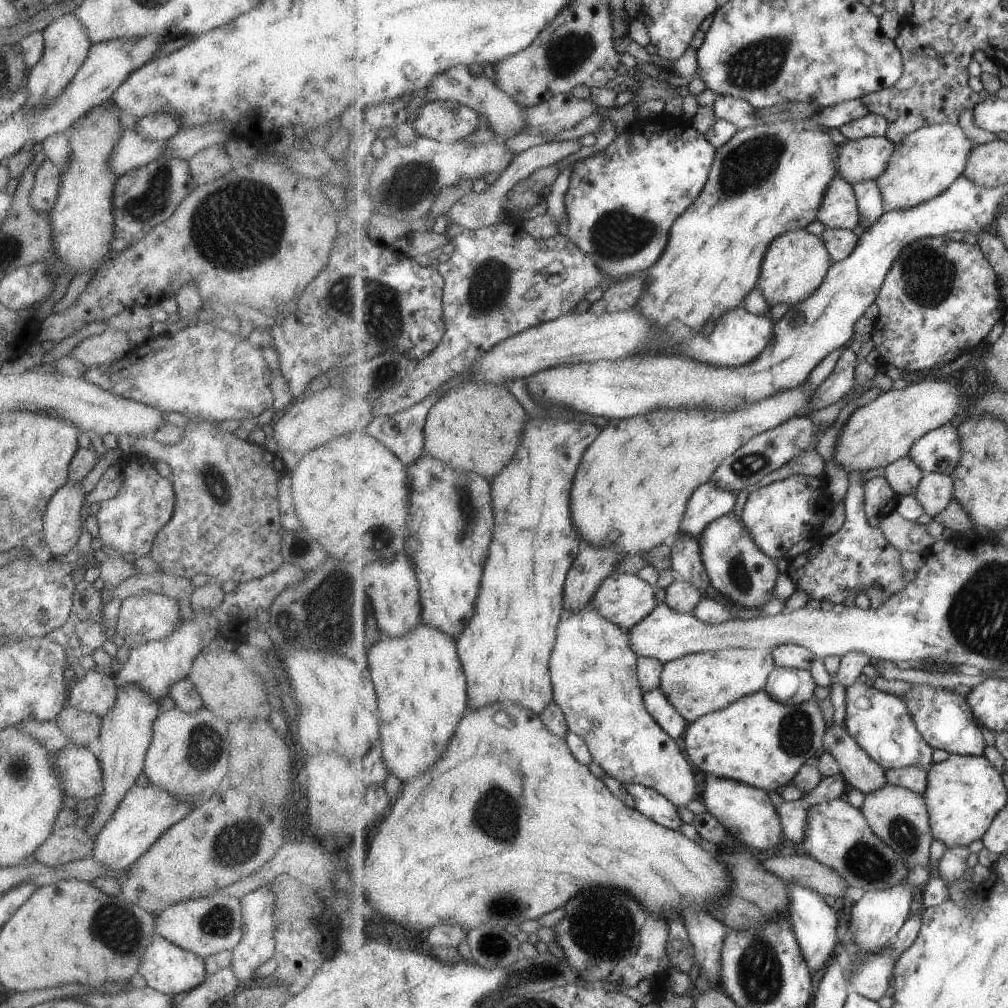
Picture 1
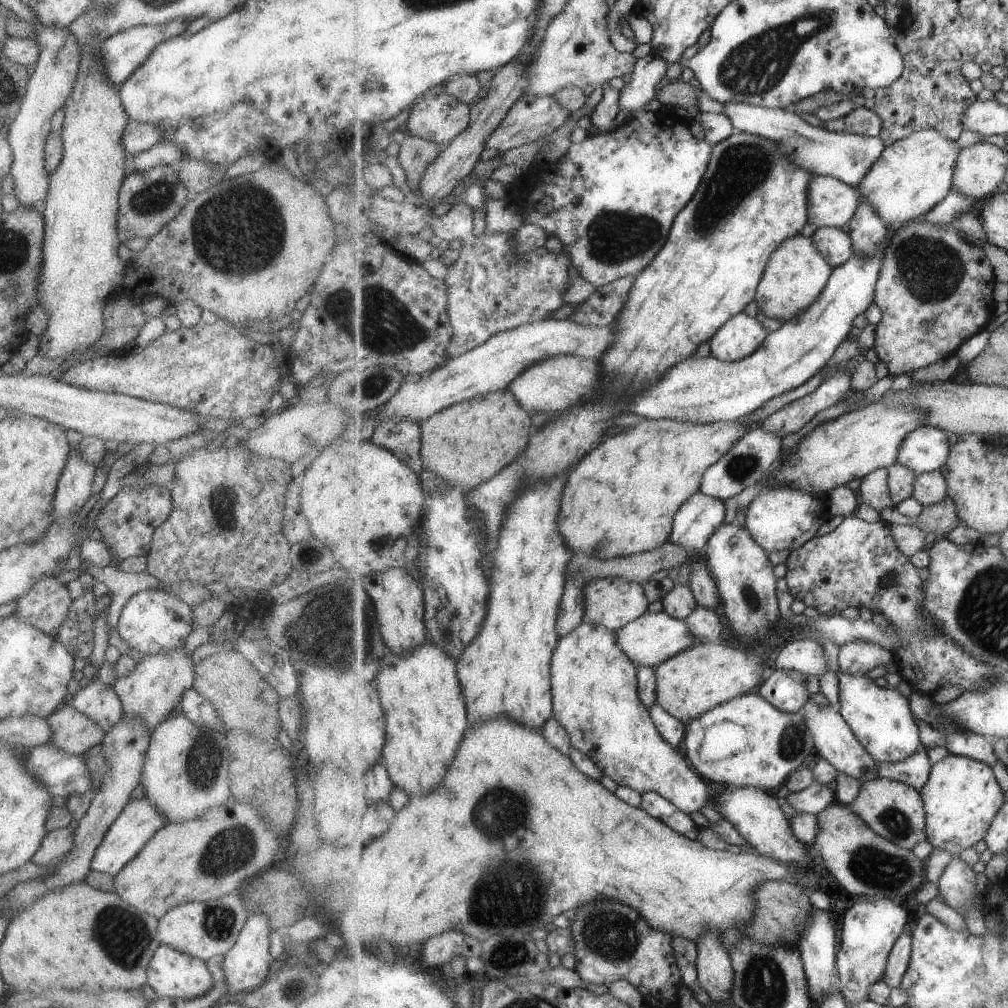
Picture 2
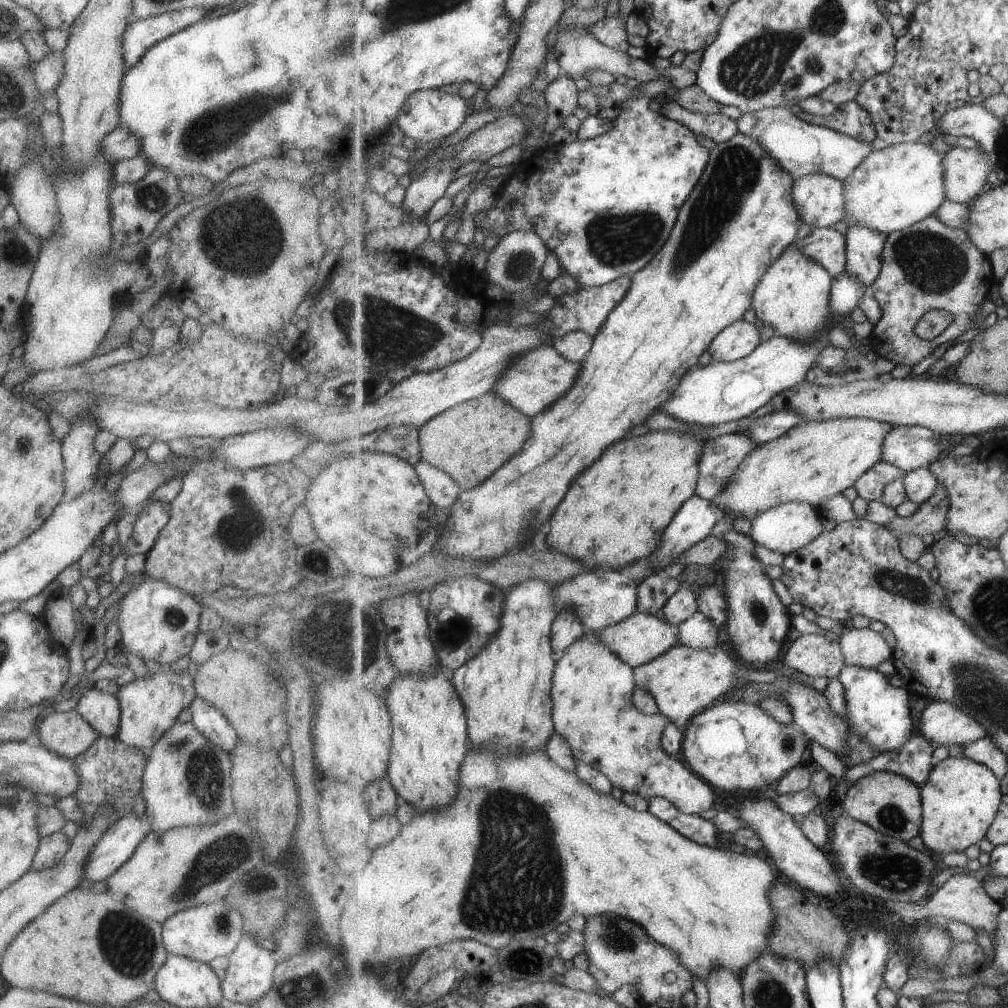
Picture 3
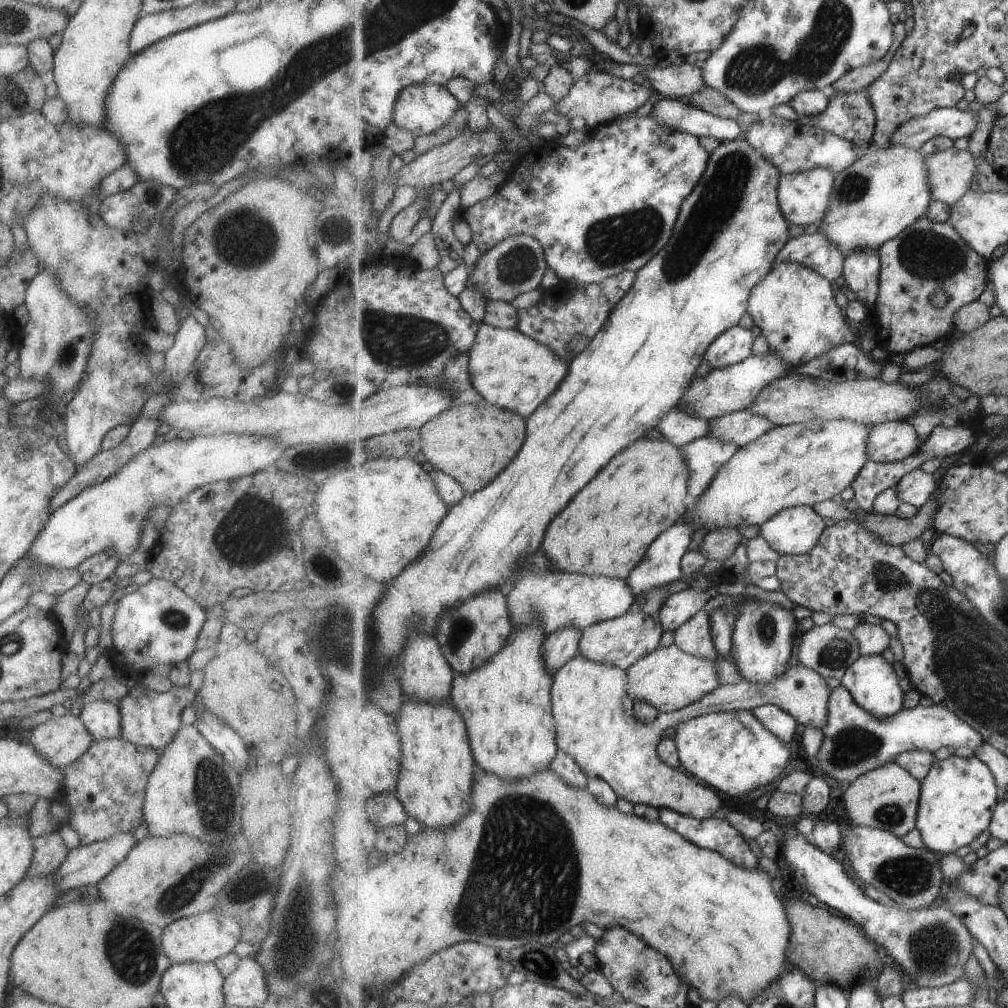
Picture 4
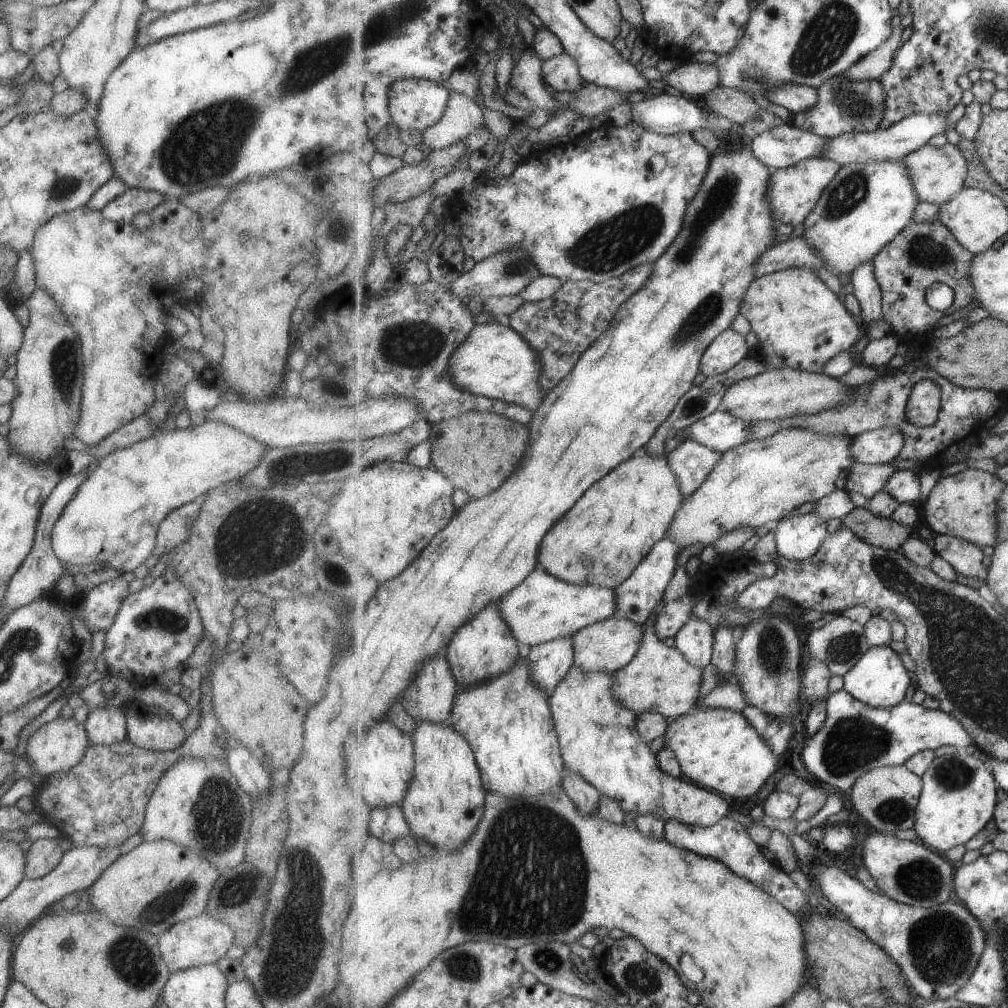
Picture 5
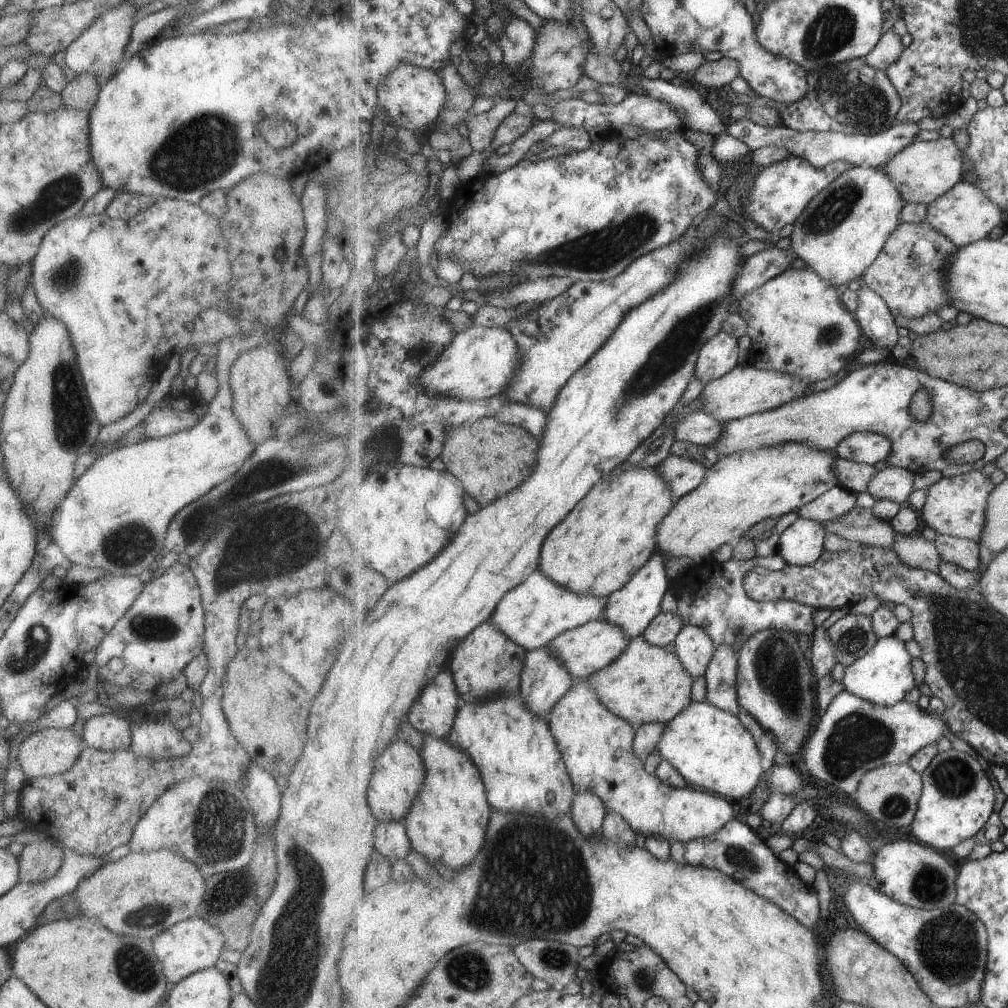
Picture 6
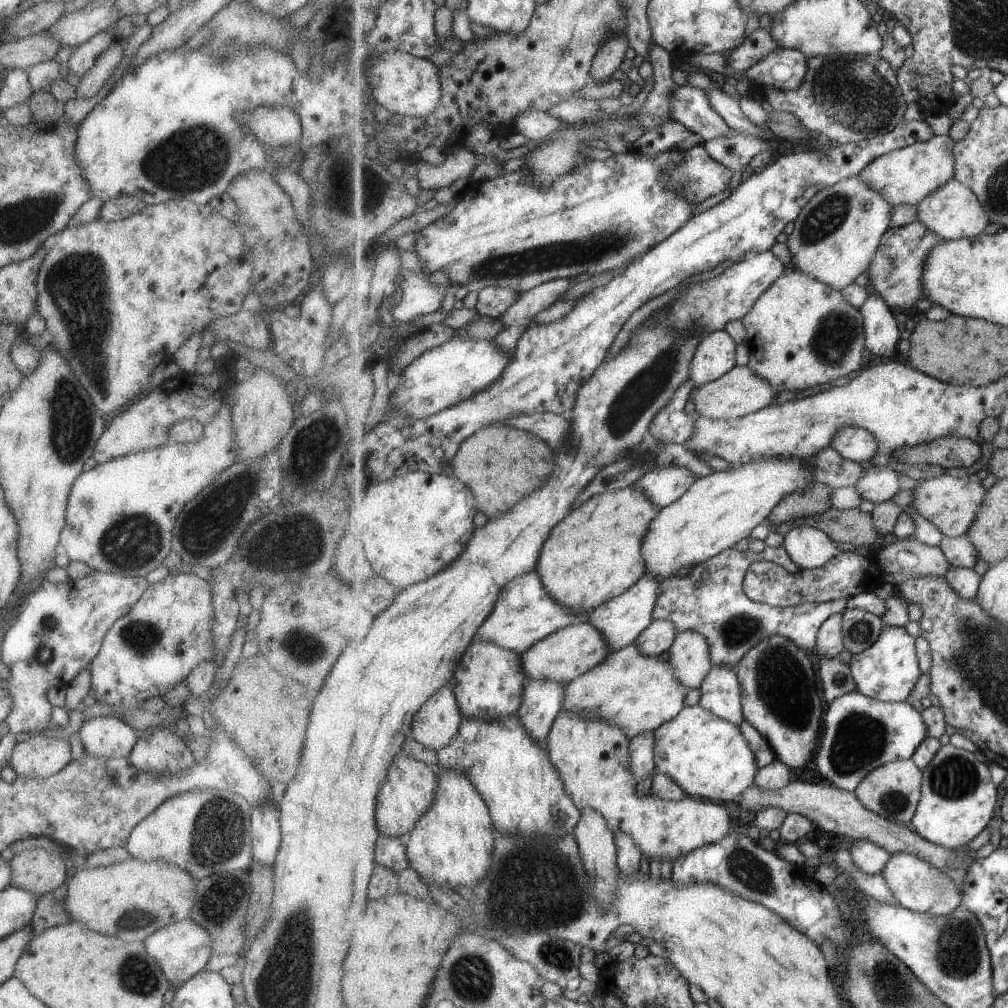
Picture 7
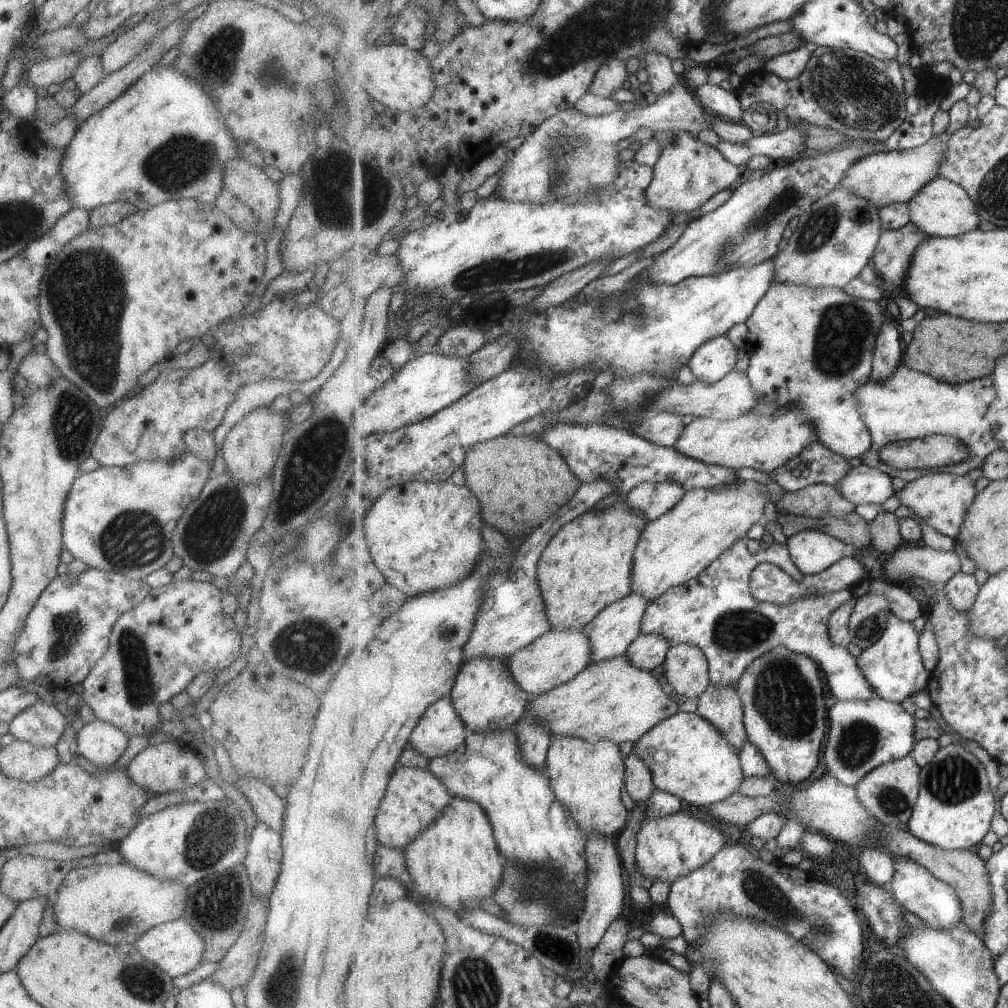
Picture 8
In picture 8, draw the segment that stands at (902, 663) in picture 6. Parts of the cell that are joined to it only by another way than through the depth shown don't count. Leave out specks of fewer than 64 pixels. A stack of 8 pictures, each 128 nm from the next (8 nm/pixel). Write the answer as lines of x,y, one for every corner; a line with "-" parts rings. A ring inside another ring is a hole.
895,613
887,618
887,630
875,645
870,646
858,656
861,670
865,678
876,691
876,696
887,701
903,702
905,698
913,697
917,692
927,689
931,682
931,673
925,670
923,658
919,652
919,633
912,622
901,620

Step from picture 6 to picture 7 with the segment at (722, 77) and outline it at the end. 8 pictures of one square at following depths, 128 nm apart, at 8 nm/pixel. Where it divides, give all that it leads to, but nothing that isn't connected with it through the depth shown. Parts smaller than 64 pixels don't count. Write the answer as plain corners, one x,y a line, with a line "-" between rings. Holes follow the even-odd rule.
759,28
755,32
753,31
753,34
750,34
739,48
733,50
732,55
727,58
727,62
734,72
745,75
745,72
755,66
761,58
765,58
779,49
781,46
773,40
770,31

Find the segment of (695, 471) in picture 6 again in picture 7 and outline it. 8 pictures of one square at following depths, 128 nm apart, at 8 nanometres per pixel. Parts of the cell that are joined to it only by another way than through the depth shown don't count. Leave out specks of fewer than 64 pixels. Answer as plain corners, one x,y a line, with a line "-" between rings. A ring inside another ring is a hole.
663,466
644,474
635,486
639,486
653,504
663,510
687,493
697,479
689,468

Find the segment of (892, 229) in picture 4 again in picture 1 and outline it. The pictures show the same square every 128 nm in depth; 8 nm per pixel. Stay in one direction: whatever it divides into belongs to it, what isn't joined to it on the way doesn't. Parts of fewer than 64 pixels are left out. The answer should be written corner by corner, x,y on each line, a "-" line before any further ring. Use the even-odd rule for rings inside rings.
955,122
920,128
896,145
889,166
875,180
883,193
884,203
891,210
909,210
943,194
964,174
971,153
977,147
968,131

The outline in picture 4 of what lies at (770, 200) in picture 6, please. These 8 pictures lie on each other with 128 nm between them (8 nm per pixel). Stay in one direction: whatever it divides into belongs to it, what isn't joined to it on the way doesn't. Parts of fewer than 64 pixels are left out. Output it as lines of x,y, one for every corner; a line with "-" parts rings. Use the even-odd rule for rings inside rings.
813,168
805,172
793,172
785,174
781,178
779,198
781,208
784,210
785,218
789,219
789,224
801,226
819,225
829,212
832,204
832,192
836,185
836,174
829,168

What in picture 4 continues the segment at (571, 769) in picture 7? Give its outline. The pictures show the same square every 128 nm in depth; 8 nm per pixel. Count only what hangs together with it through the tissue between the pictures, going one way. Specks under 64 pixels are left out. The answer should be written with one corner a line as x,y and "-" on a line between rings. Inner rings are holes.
577,653
573,660
569,660
557,674
554,674
552,700
558,748
571,754
587,776
590,775
605,780
617,792
621,800
626,800
634,806
645,805
655,807
657,810
674,810
679,814
701,820
713,818
715,812
722,807
721,798
712,787
705,785
682,768
671,767
661,759
658,752
659,742
661,742
665,730
669,730
669,728
677,728
682,723
687,723
704,714
721,711
752,711
765,703
784,708
805,728
812,727
824,730
829,721
832,691
829,690
823,676
801,664
789,668
787,674
783,674
781,678
771,682
769,686
753,684
753,682
745,679
741,679
736,684
719,685
715,690
711,690
709,694
705,694
701,700
697,700
697,702
693,702
693,704
675,712
661,713
651,723
640,721
636,715
634,700
627,691
628,676
628,670
623,670
623,668
613,666
613,664
593,662
593,660
585,658
583,654

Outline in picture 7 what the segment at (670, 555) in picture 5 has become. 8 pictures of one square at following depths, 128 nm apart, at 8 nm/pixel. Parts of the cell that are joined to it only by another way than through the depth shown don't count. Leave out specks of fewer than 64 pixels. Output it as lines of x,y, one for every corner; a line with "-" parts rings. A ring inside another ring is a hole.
645,573
635,586
631,586
620,597
613,598
612,601
596,608
589,616
589,622
605,635
605,640
609,644
612,652
617,652
622,648
636,642
641,633
652,623
653,610
657,604
657,596
660,593
660,582
653,574

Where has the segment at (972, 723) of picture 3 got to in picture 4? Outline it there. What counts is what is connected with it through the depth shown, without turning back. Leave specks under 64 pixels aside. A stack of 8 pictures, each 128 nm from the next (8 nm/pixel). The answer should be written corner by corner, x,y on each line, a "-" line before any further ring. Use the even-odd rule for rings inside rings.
842,685
832,690
829,721
824,734
825,741
819,757
813,761
815,772
825,774
833,783
848,781
850,784
871,770
892,763
907,750
920,749
937,753
945,747
967,747
975,752
984,742
984,737
975,728
943,704
934,703
927,708
917,705
912,709
905,708
892,718
877,719
858,706

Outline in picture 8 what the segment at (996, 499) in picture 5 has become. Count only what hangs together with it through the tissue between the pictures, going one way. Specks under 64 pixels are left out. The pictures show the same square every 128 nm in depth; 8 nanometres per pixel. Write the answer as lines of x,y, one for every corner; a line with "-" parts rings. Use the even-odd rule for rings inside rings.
929,473
914,481
908,482
896,492
896,497
901,505
911,508
917,516
921,516
929,526
933,526
937,532
945,536
957,539
969,508
976,501
977,484
968,475
957,476
953,473

